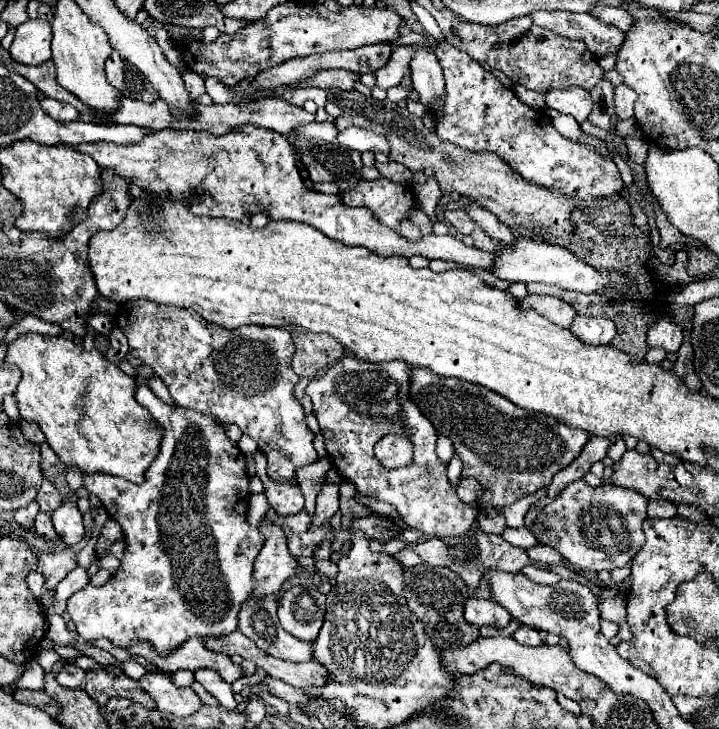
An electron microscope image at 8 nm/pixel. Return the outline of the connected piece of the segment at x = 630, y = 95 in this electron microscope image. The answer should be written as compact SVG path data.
M616 85L614 89L614 105L616 105L616 113L620 119L628 119L634 117L634 103L636 103L636 91L628 85Z

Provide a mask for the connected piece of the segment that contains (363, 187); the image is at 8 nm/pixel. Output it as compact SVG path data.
M384 177L376 181L360 181L352 191L342 193L342 199L350 207L372 209L374 217L392 229L406 219L408 211L414 207L410 187L396 185Z

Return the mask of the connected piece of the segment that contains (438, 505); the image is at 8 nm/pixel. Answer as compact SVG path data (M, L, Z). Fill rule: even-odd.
M344 357L322 377L308 383L308 395L314 403L314 415L324 435L324 447L344 481L356 487L362 497L392 503L402 521L426 537L464 535L478 509L462 503L446 477L446 465L436 457L436 429L408 399L410 365L402 361L368 363L356 357ZM388 433L404 435L414 445L414 459L400 469L386 469L374 457L374 443Z

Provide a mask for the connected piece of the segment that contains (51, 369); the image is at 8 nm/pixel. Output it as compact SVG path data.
M24 333L8 343L4 365L16 365L22 371L14 393L20 417L40 425L48 445L64 465L142 483L144 471L158 455L162 433L148 417L150 413L136 403L134 377L106 361L104 343L106 339L98 335L94 349L86 351L64 337Z

